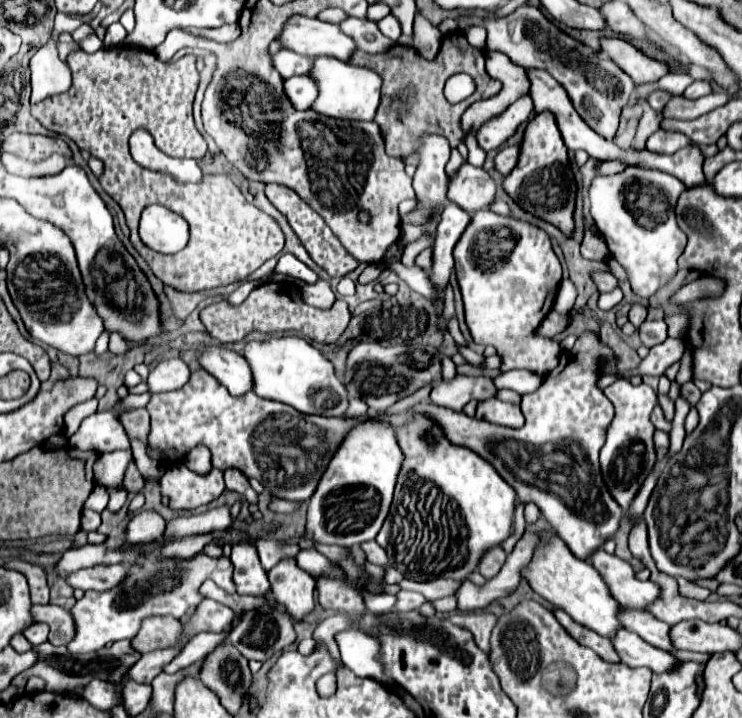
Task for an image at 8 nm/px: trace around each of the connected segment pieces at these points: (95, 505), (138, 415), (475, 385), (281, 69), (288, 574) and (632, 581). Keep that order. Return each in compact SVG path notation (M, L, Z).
M97 486L97 488L93 490L93 494L87 498L85 508L95 510L95 512L103 512L103 510L107 508L107 502L109 502L109 494L105 492L103 486Z
M139 408L139 410L133 410L129 414L123 414L121 418L121 424L125 426L125 432L131 436L131 438L139 438L141 442L147 444L147 434L149 434L149 414L145 408Z
M461 376L453 380L443 380L431 390L431 402L443 408L453 408L461 412L465 402L495 398L497 388L489 376Z
M279 50L277 54L273 54L271 58L275 70L283 76L283 78L291 78L295 74L305 74L307 66L311 66L311 58L303 58L301 54L297 56L291 50Z
M295 558L279 560L269 572L271 594L279 604L283 604L291 616L303 620L307 612L315 606L315 578L301 570Z
M603 548L595 550L589 562L611 590L611 596L625 606L645 610L645 606L655 602L655 598L659 596L659 586L653 586L653 582L649 580L637 580L633 568L625 560L607 554Z

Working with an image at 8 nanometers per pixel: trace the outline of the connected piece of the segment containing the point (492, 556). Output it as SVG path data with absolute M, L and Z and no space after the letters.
M495 546L495 548L489 548L489 550L481 556L477 570L489 580L489 578L493 578L493 576L501 570L503 562L505 562L505 552L503 552L499 546Z

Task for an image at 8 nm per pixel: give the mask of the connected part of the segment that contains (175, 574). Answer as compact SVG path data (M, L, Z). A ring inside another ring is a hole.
M199 554L197 558L177 560L177 562L145 560L141 566L129 568L129 576L115 590L109 592L87 590L85 596L75 602L75 606L71 608L71 616L75 622L75 636L67 644L67 650L71 654L85 654L103 648L107 642L115 642L123 638L131 640L139 630L139 622L149 616L167 616L167 614L175 618L187 616L203 600L197 588L207 578L211 578L225 592L229 594L235 592L233 564L225 556L209 558L207 554ZM171 584L179 584L179 586L171 588Z

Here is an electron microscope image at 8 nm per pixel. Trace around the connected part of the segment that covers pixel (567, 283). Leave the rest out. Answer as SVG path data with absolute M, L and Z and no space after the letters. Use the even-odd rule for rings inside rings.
M565 278L561 284L559 284L559 290L557 290L557 298L553 302L553 310L559 312L559 314L569 314L573 304L575 304L575 298L577 298L577 290L573 286L573 282L569 278Z

